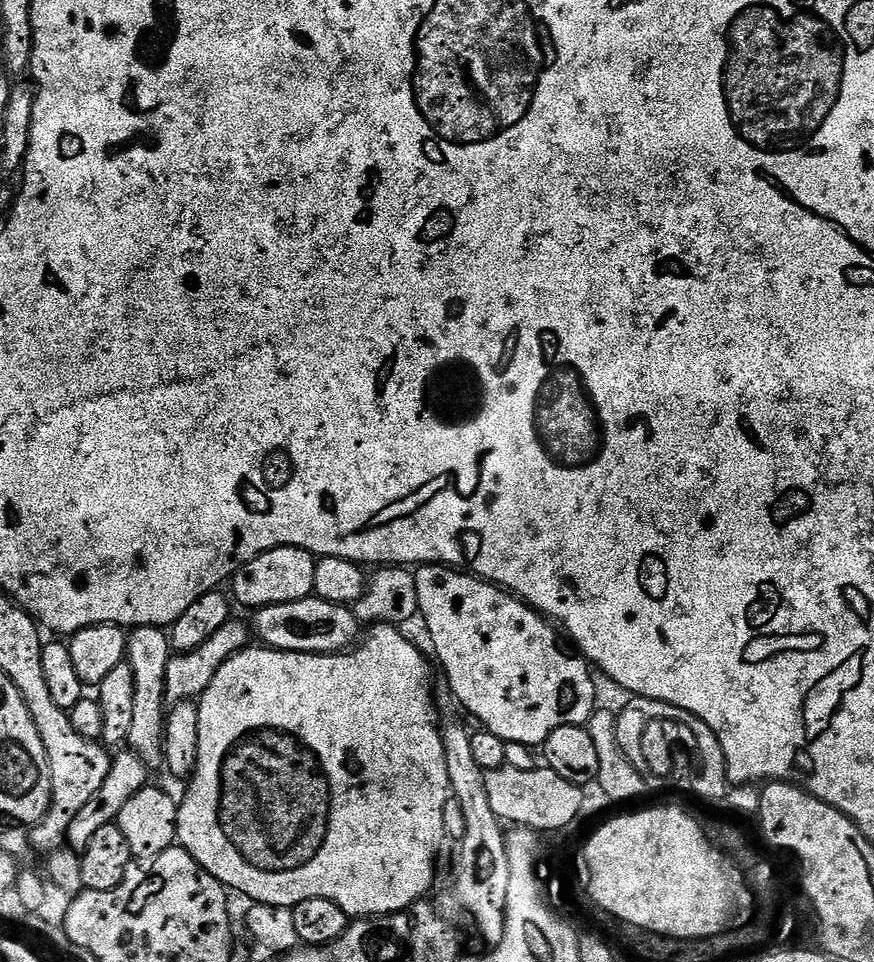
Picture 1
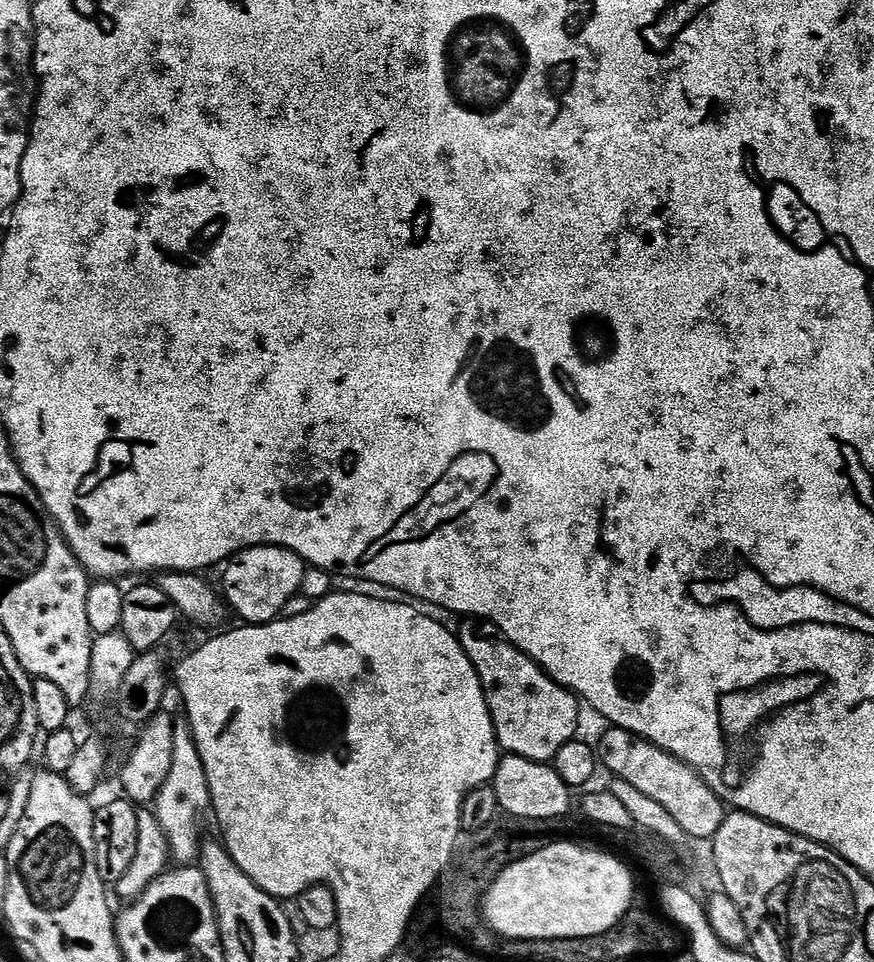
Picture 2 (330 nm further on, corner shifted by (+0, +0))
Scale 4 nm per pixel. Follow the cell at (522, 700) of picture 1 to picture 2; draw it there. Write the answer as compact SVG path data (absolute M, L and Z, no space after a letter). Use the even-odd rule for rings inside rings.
M464 622L461 624L464 625L458 628L458 639L482 682L486 706L490 710L492 725L496 731L497 744L505 753L521 756L527 760L555 761L558 750L562 750L562 746L566 746L566 742L577 739L576 727L580 724L581 701L567 688L553 682L525 652L519 652L514 645L503 639L491 640L490 637L483 636L475 628L475 626L477 627L475 623Z

